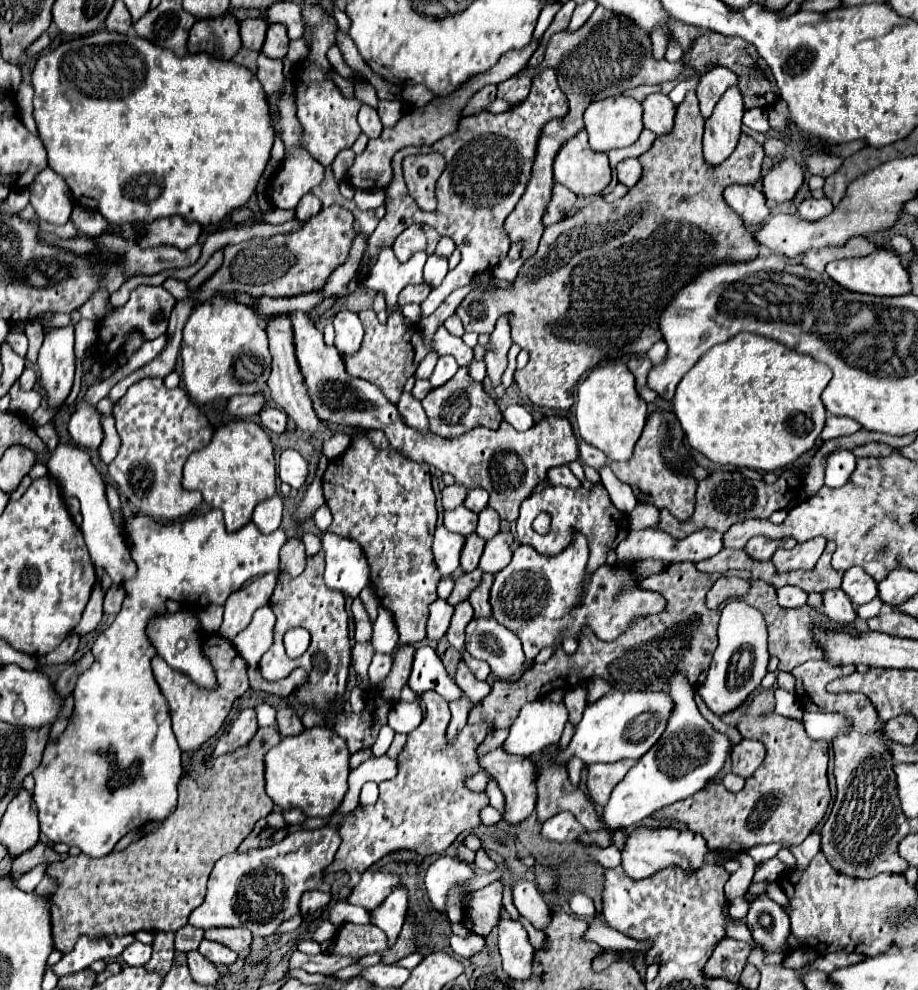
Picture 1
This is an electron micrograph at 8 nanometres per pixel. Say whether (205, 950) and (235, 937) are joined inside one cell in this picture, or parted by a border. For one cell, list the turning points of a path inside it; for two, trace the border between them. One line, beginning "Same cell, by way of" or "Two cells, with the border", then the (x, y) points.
Two cells, with the border (204, 939), (219, 942), (220, 944), (223, 944), (224, 946), (230, 948), (230, 950), (233, 950), (234, 952), (237, 952), (239, 954)

